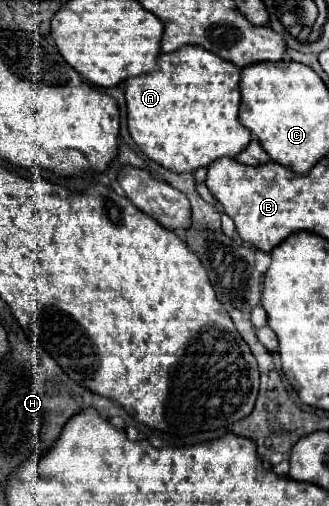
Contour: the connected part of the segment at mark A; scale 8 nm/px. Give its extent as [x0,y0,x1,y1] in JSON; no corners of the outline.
[123,46,251,172]

